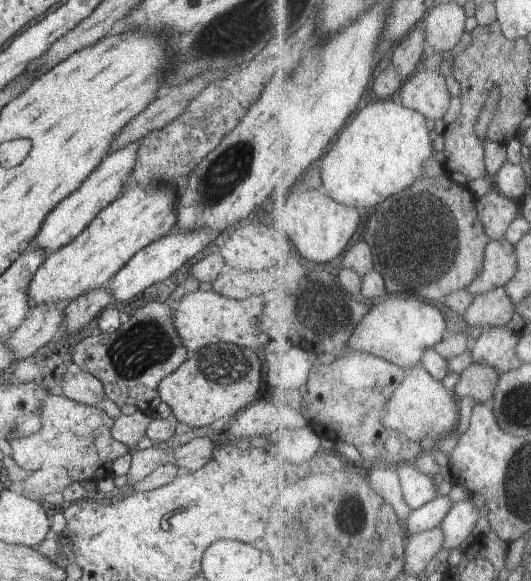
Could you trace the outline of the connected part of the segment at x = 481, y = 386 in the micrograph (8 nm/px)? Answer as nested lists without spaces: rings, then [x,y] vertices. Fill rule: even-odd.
[[[474,362],[461,375],[459,383],[453,391],[458,399],[472,396],[476,402],[490,403],[501,378],[501,373],[490,364]]]

